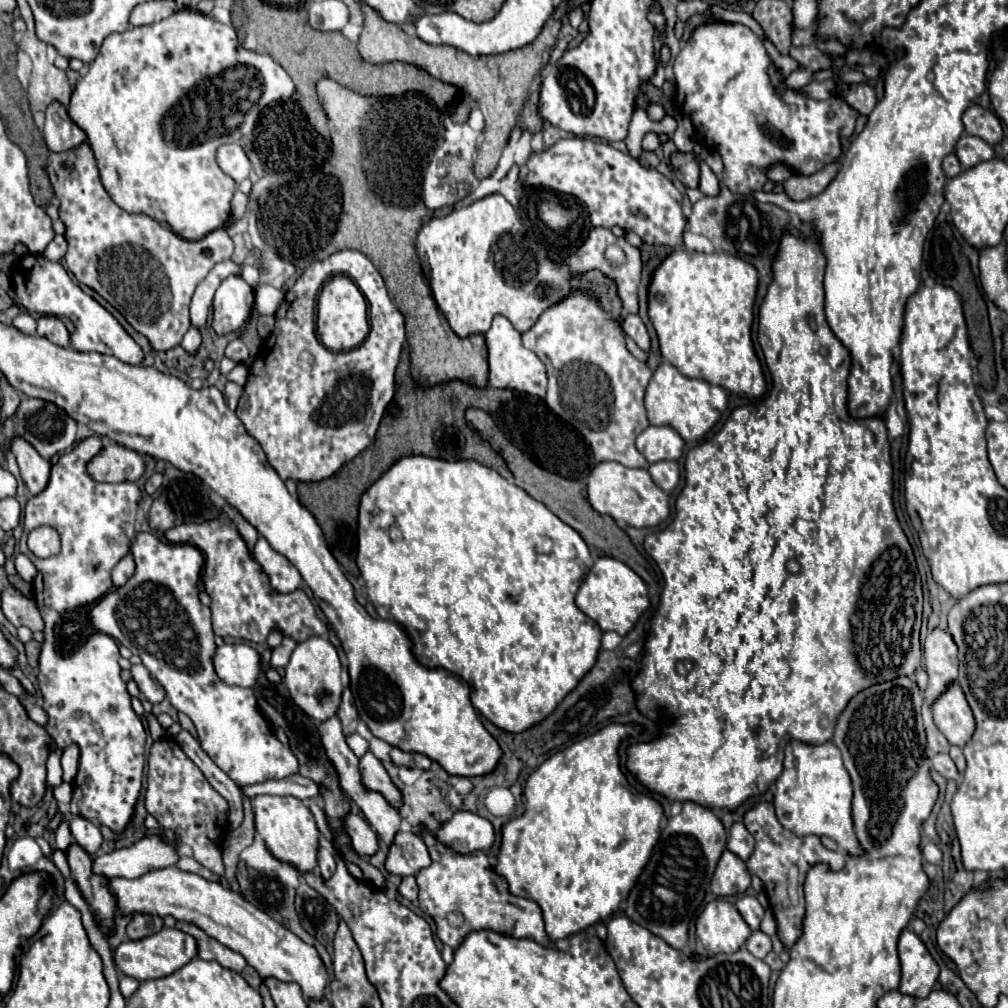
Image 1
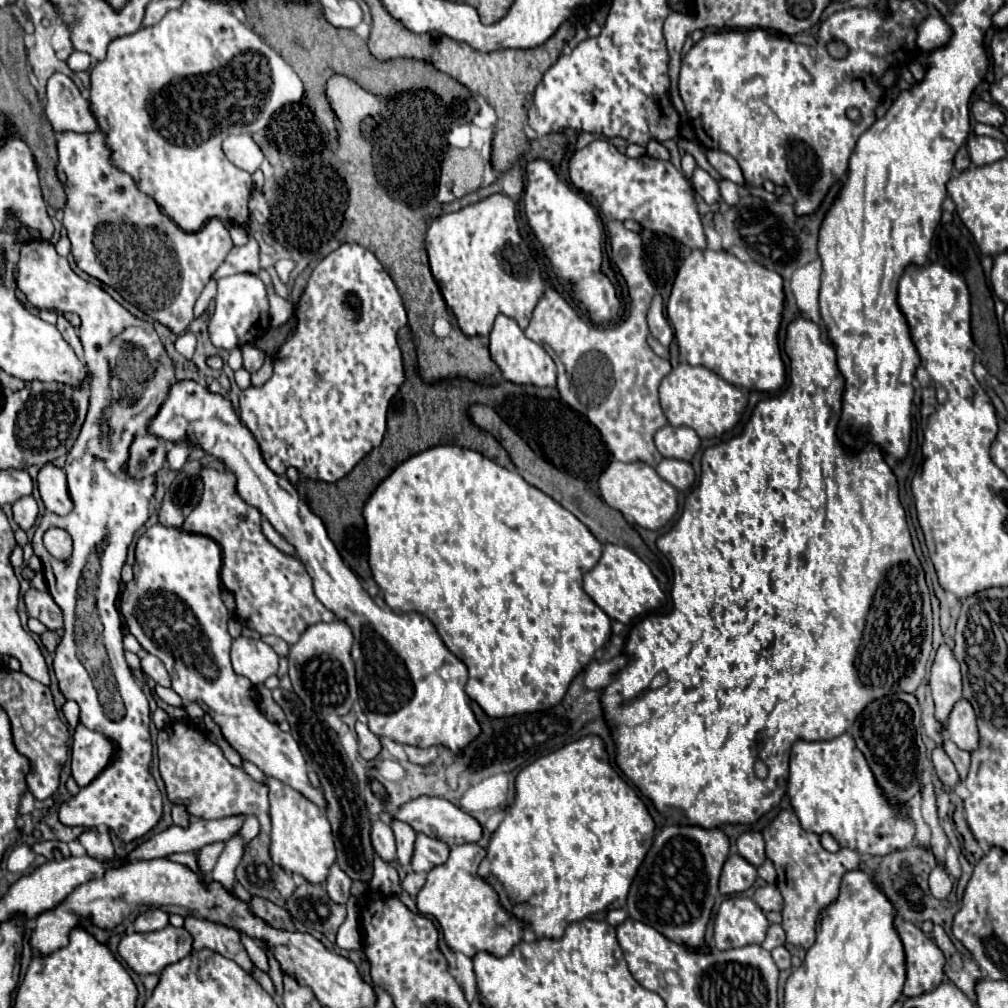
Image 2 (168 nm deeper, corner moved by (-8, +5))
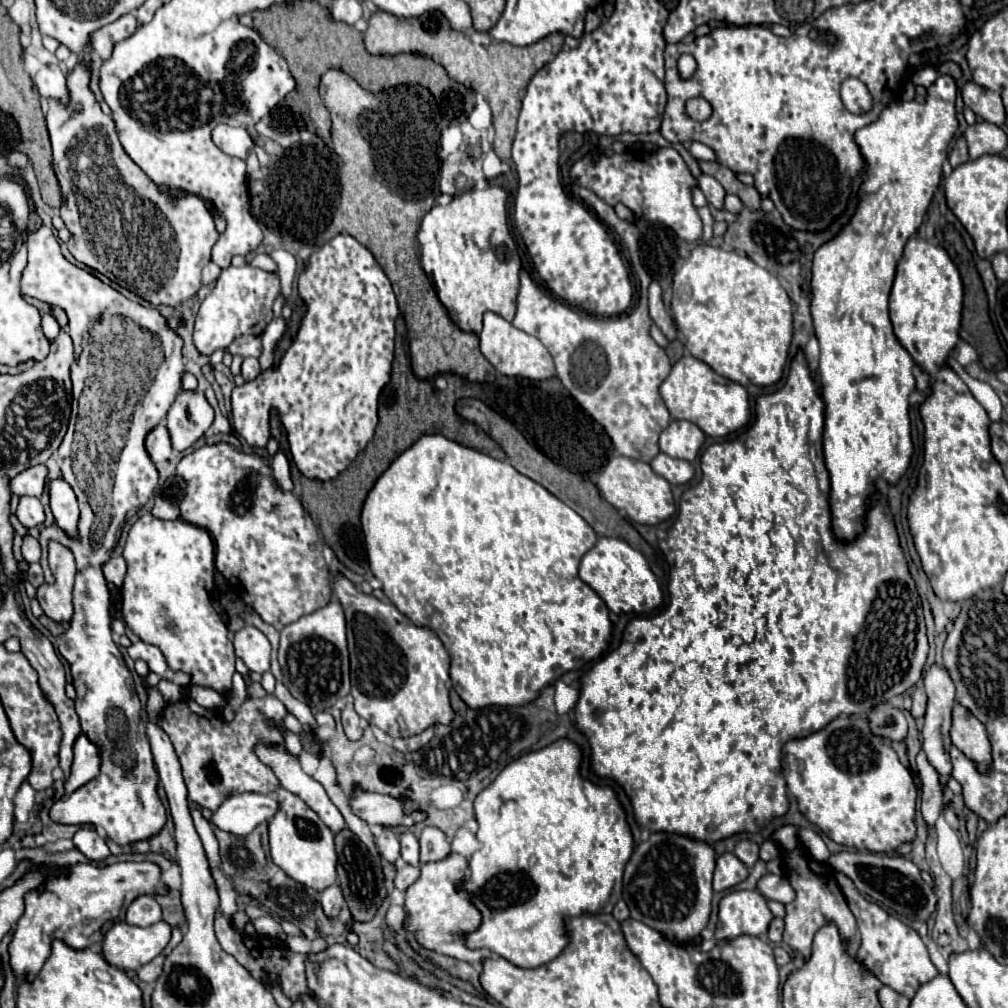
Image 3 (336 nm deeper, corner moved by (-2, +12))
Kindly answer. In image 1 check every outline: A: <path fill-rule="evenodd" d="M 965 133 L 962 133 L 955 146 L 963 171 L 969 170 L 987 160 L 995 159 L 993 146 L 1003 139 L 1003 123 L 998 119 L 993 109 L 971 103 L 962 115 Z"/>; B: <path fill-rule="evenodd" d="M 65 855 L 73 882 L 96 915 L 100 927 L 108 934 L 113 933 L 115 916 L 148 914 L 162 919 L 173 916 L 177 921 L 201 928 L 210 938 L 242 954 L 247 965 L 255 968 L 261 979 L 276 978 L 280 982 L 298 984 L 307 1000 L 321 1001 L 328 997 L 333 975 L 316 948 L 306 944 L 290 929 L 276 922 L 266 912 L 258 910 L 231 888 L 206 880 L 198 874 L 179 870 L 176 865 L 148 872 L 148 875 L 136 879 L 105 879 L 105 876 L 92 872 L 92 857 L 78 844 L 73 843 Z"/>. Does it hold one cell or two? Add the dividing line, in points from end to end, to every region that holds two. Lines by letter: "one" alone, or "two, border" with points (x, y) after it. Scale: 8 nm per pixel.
A: two, border (965, 133), (977, 135), (993, 145)
B: two, border (107, 879), (106, 887), (115, 900), (115, 915)

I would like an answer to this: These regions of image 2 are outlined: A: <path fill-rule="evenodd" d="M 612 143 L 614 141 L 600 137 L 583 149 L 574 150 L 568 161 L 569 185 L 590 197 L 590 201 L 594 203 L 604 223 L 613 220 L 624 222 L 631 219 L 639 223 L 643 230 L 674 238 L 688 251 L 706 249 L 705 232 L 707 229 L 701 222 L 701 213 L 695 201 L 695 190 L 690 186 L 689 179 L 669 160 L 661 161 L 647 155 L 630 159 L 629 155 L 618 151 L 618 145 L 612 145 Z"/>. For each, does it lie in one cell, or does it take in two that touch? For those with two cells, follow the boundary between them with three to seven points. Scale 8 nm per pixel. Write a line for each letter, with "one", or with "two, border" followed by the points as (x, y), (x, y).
A: one

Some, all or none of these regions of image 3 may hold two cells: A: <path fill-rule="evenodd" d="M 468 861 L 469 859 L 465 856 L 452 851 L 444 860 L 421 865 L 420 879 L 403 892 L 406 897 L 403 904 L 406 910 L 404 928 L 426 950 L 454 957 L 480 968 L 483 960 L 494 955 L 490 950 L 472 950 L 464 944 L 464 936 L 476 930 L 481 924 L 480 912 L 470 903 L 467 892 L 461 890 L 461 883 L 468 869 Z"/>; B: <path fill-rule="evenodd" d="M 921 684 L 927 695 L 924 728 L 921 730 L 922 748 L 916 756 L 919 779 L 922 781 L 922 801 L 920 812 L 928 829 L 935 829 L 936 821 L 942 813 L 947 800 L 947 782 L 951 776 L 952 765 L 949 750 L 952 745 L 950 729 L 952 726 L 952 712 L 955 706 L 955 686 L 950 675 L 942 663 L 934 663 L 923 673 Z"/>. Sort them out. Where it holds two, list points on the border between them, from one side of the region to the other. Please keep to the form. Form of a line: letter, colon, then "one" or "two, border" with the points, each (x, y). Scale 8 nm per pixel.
A: one
B: two, border (921, 749), (927, 761), (937, 773), (941, 788), (946, 794)

